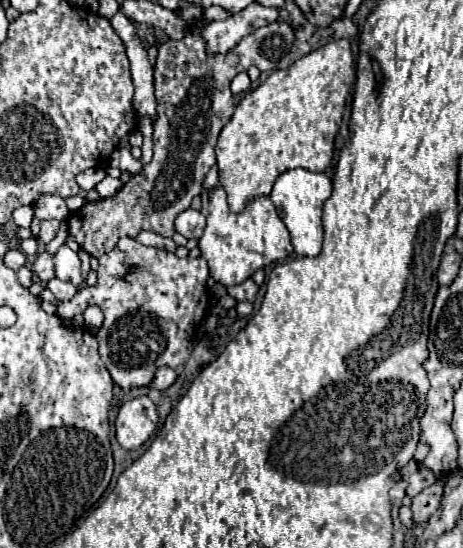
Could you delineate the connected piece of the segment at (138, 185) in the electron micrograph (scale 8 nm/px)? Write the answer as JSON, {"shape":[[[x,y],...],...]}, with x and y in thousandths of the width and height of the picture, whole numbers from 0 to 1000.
{"shape":[[[594,38],[559,49],[490,100],[451,100],[443,78],[425,60],[404,60],[391,75],[361,75],[343,86],[335,115],[335,181],[339,221],[330,243],[330,290],[309,301],[309,312],[244,356],[214,367],[184,370],[171,385],[149,392],[149,425],[171,451],[201,469],[248,454],[261,432],[292,436],[305,422],[330,422],[352,432],[374,432],[378,400],[408,381],[413,363],[438,349],[438,327],[464,301],[464,261],[473,239],[499,221],[508,184],[499,173],[499,148],[512,133],[542,119],[585,130],[629,93],[637,57],[616,38]]]}

